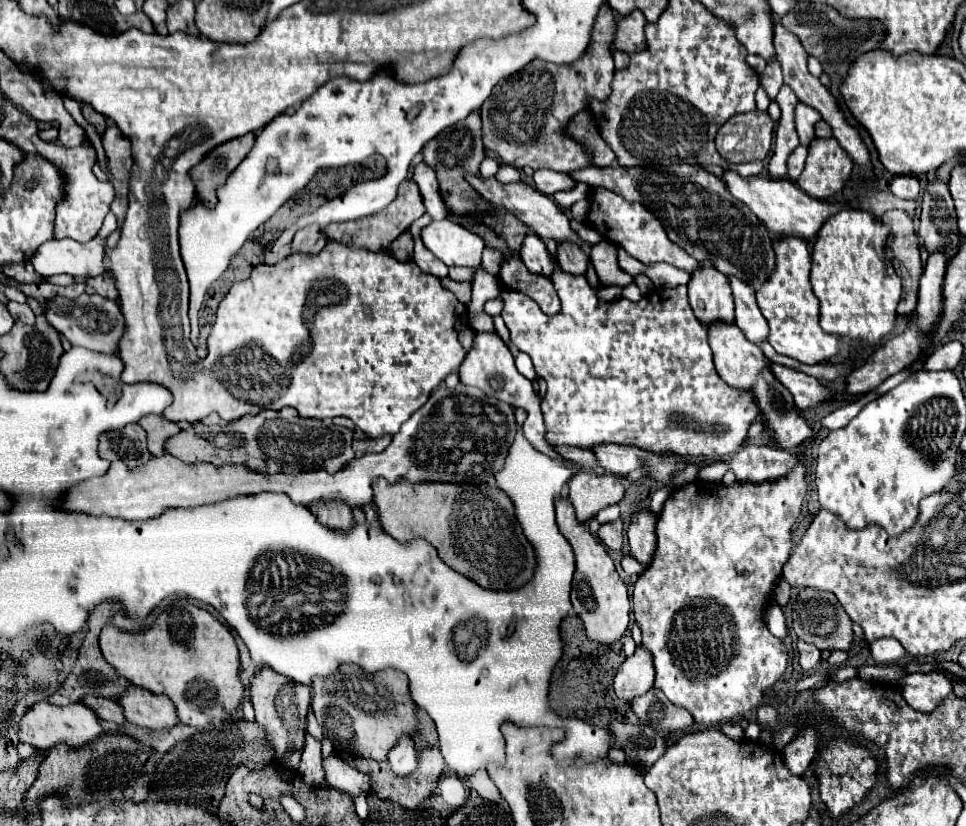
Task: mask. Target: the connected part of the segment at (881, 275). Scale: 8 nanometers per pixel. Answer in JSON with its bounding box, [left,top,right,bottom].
[811,210,901,346]

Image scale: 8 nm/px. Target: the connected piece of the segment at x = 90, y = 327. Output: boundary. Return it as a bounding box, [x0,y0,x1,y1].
[45,294,125,354]

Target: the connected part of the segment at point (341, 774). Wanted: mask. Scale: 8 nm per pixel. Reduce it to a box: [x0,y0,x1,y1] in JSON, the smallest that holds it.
[323,754,371,798]

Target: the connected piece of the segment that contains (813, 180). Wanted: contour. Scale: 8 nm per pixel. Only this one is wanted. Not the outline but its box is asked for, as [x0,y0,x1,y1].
[797,138,853,200]

